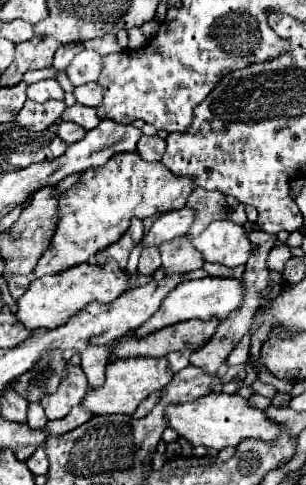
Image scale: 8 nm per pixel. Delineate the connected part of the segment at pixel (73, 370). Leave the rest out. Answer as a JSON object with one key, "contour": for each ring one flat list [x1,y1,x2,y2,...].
{"contour":[[70,364,68,378,62,380,62,386,58,386,58,392,42,398,40,402,46,412,46,418,48,420,64,418,76,404,80,404,80,400,86,394,86,388,88,388,86,374,82,372,80,366]]}

